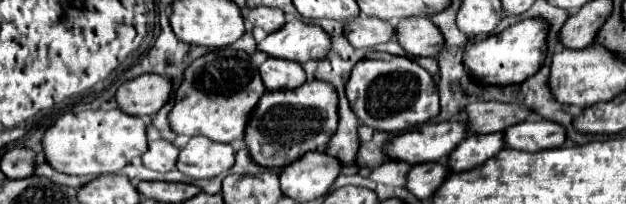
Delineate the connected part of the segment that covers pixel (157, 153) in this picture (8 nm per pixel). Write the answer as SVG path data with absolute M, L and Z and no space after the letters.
M156 139L148 143L146 153L142 155L142 163L144 167L158 171L158 173L166 173L172 171L176 165L176 153L180 153L170 141L164 139Z

